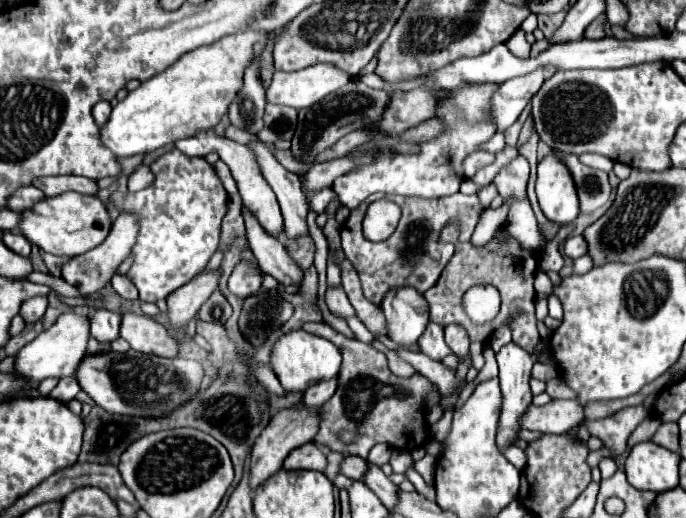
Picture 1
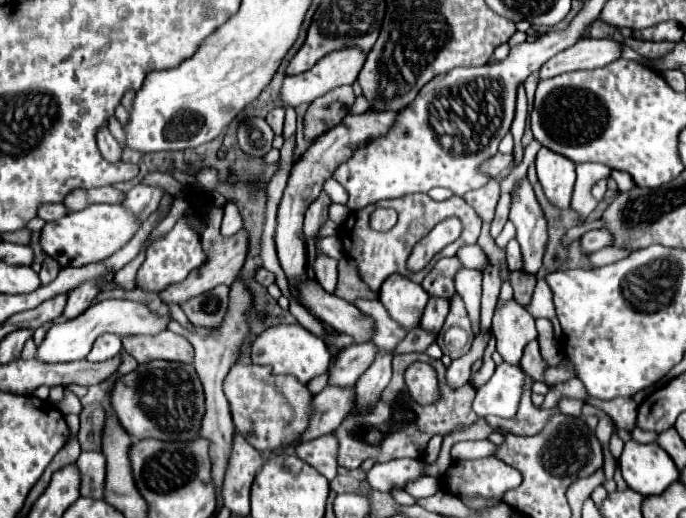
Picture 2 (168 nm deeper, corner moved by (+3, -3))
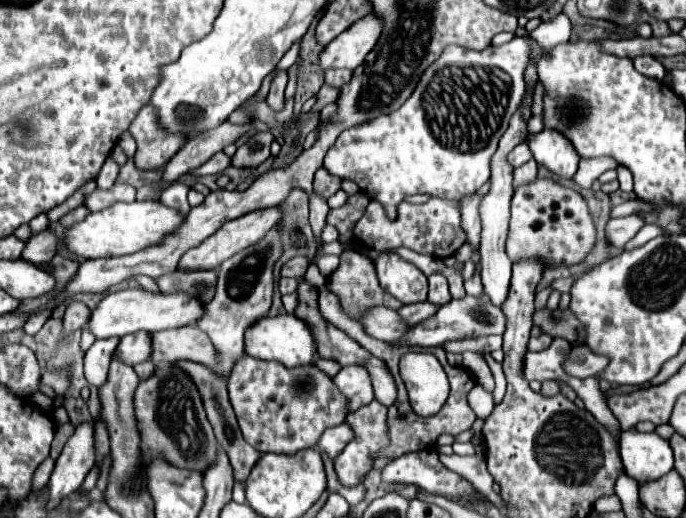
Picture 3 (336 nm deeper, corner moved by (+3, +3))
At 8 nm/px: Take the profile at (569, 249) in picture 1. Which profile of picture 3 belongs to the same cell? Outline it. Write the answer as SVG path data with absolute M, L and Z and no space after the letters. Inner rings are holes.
M629 215L629 217L621 217L621 219L609 219L607 227L605 227L605 237L611 245L623 249L623 245L643 227L643 219L637 215Z

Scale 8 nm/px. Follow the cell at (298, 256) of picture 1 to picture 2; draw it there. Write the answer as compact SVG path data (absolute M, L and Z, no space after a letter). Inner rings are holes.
M321 191L321 195L309 205L307 213L305 213L305 237L315 237L317 231L321 229L321 223L327 219L327 209L331 205L331 199L325 191Z

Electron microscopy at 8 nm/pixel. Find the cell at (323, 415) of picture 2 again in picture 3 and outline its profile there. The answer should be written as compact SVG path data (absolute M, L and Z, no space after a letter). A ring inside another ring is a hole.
M357 365L343 367L333 377L333 383L347 397L349 411L357 411L361 405L367 405L373 399L371 379L369 379L369 373L363 367L357 367Z

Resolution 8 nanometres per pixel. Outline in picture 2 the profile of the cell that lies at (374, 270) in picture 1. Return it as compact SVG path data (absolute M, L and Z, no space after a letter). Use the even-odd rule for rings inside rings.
M417 193L417 195L405 195L401 199L387 199L387 201L379 201L375 205L369 205L369 207L363 207L359 211L353 211L349 215L349 219L339 227L337 235L343 243L343 249L345 249L345 255L353 257L359 265L359 273L363 277L363 281L373 289L377 291L381 287L381 283L391 275L391 273L401 273L405 277L409 277L411 281L415 283L421 283L423 277L433 269L433 265L441 259L441 257L453 257L461 247L465 245L473 245L477 243L477 237L479 237L479 231L481 231L481 219L477 219L477 213L461 199L461 197L451 197L451 199L445 199L445 201L433 201L429 195L423 195L423 193ZM377 207L391 207L395 209L397 213L401 213L397 225L387 231L387 233L379 233L379 231L373 231L371 225L369 225L369 217L371 213L377 209ZM449 217L457 217L463 225L463 231L459 235L457 241L449 243L445 249L439 251L439 255L435 255L427 267L423 267L421 271L413 273L409 271L405 265L407 265L407 257L411 255L411 249L417 241L421 241L437 223L449 219Z

